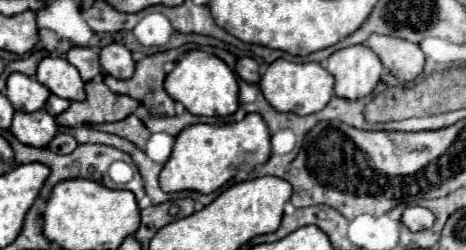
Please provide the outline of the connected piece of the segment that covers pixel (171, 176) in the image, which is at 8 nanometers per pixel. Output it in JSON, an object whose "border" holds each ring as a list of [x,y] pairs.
{"border":[[[247,114],[241,122],[193,124],[175,138],[171,158],[161,170],[161,188],[165,192],[195,190],[211,194],[231,180],[231,170],[253,170],[271,156],[269,128],[259,114]]]}

